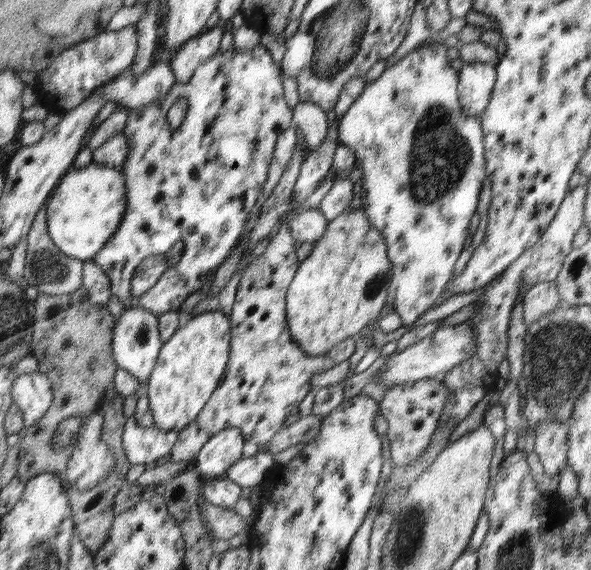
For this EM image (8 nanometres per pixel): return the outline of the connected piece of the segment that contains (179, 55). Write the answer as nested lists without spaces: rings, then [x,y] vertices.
[[[222,25],[206,29],[186,42],[170,58],[170,67],[177,84],[189,82],[197,67],[219,50],[223,33]]]

